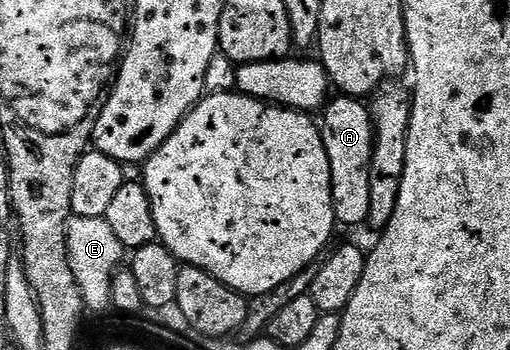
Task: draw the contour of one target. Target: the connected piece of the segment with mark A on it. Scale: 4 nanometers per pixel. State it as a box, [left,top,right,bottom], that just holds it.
[321,94,374,225]

